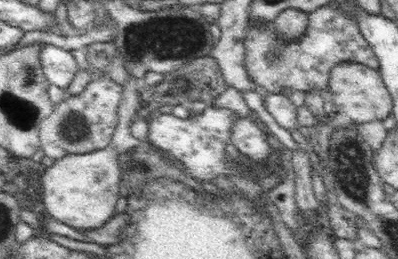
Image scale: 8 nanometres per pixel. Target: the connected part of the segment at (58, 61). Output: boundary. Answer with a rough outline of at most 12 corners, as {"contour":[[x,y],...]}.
{"contour":[[48,44],[39,53],[46,79],[70,87],[78,64],[70,51]]}

